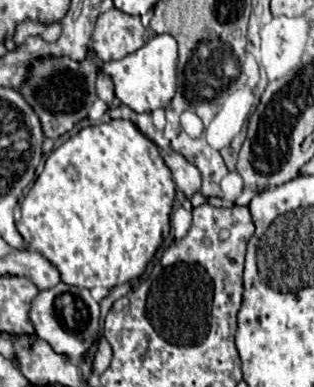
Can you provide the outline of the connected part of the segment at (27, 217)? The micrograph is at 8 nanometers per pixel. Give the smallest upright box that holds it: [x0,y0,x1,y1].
[17,120,173,302]

